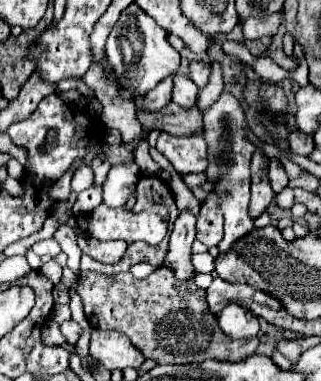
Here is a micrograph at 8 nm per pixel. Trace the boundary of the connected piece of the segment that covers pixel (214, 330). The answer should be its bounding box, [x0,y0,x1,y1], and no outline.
[77,267,259,365]

